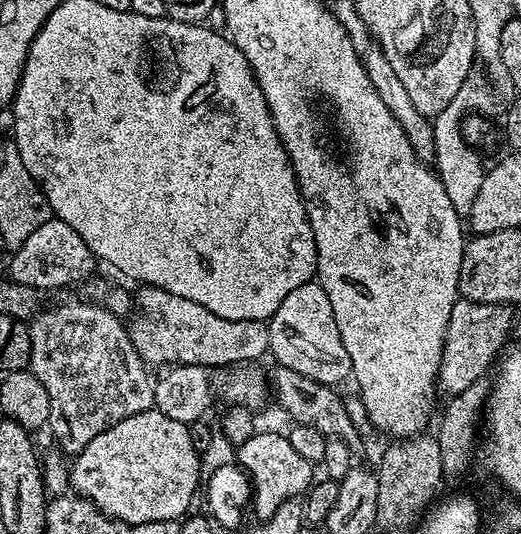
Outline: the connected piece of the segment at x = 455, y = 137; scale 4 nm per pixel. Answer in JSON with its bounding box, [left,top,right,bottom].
[432,82,485,216]

